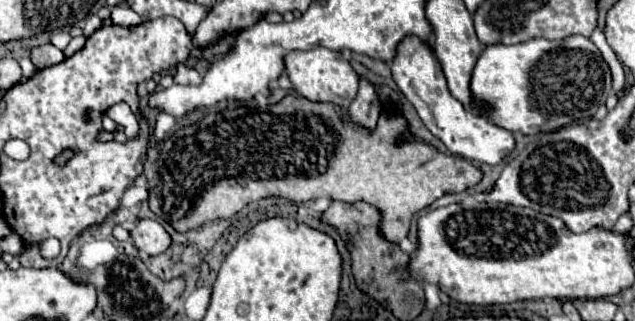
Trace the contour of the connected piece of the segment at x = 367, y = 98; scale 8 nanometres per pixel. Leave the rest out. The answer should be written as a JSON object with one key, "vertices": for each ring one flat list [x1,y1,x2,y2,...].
{"vertices":[[361,78,361,86,359,86,359,92,357,92,357,98,347,108,347,116,357,126,373,132,379,114,381,114,381,100,377,96,377,90,375,90,375,86,369,80]]}

